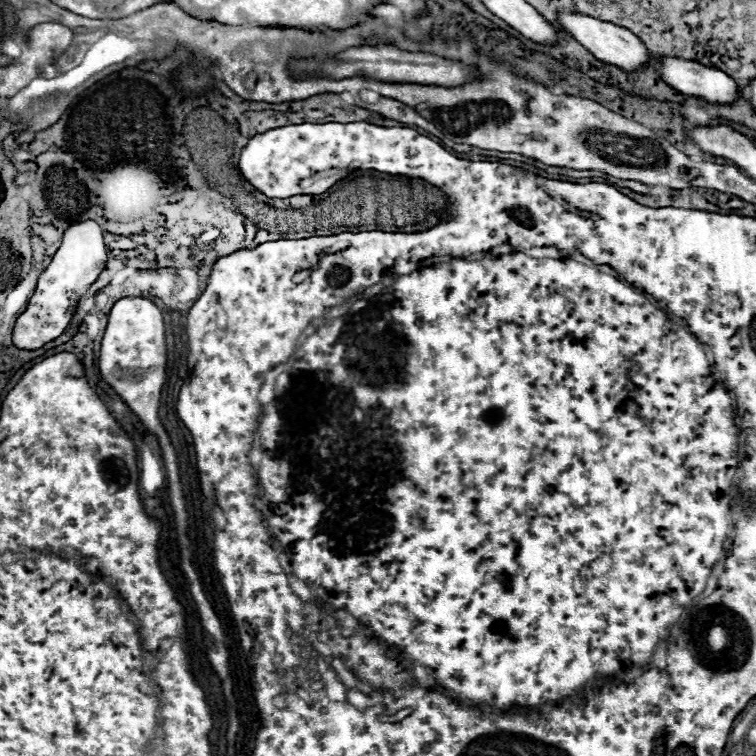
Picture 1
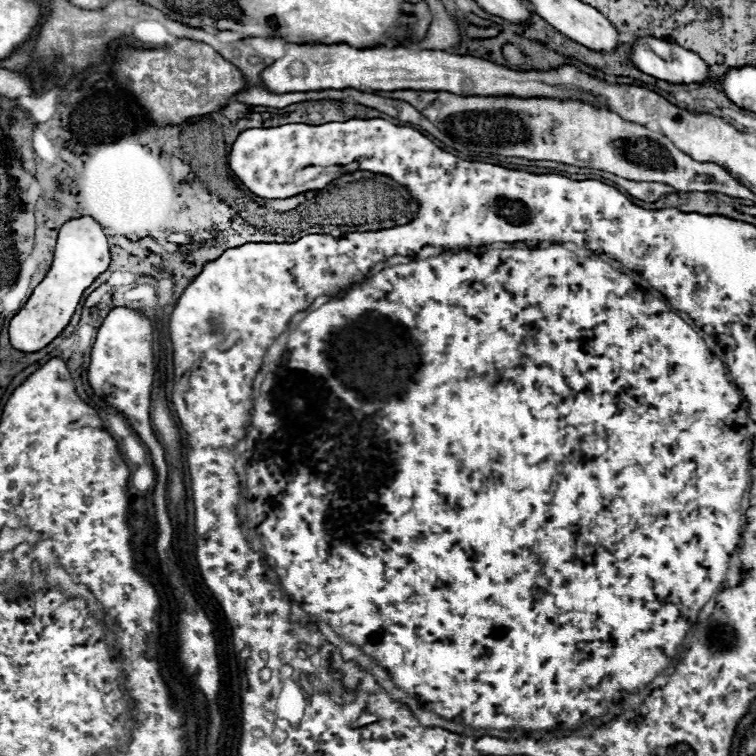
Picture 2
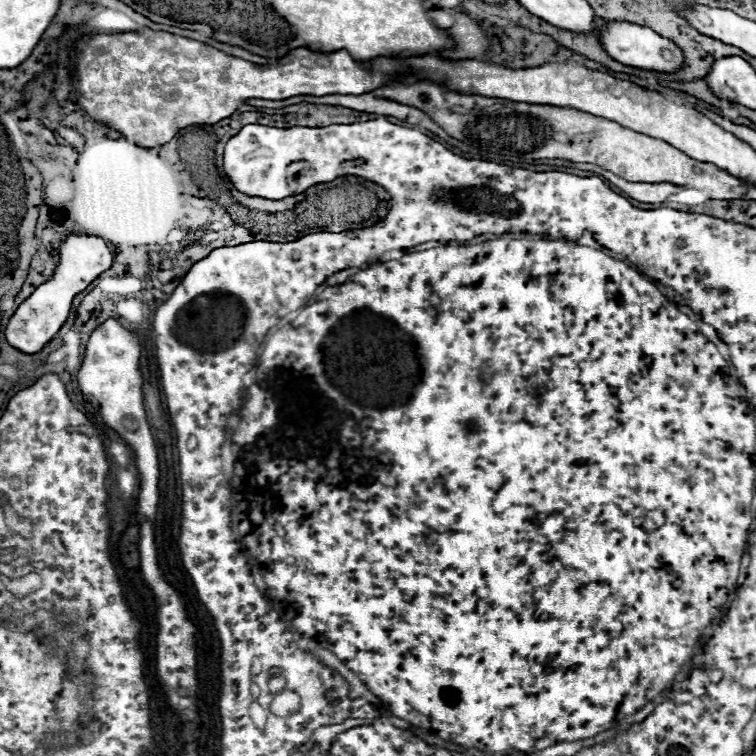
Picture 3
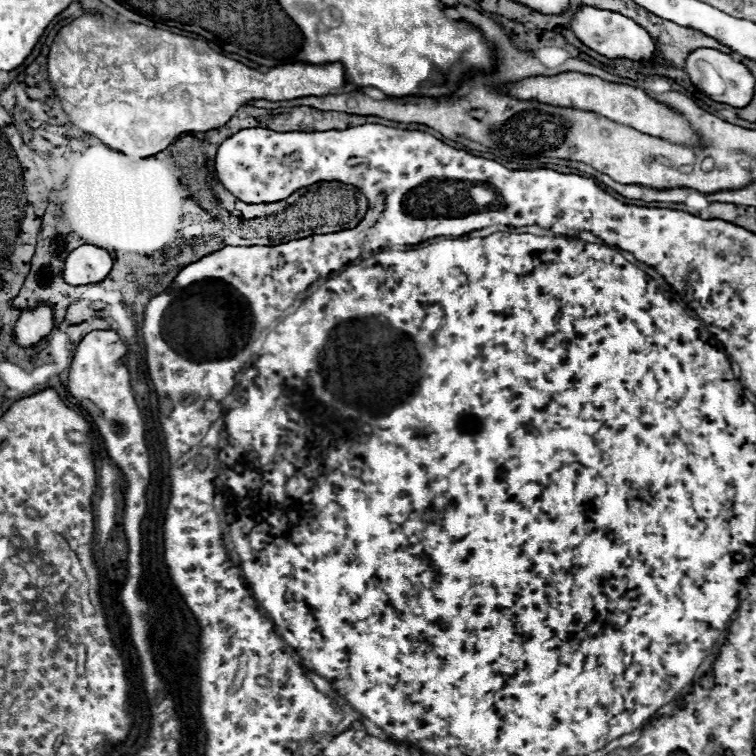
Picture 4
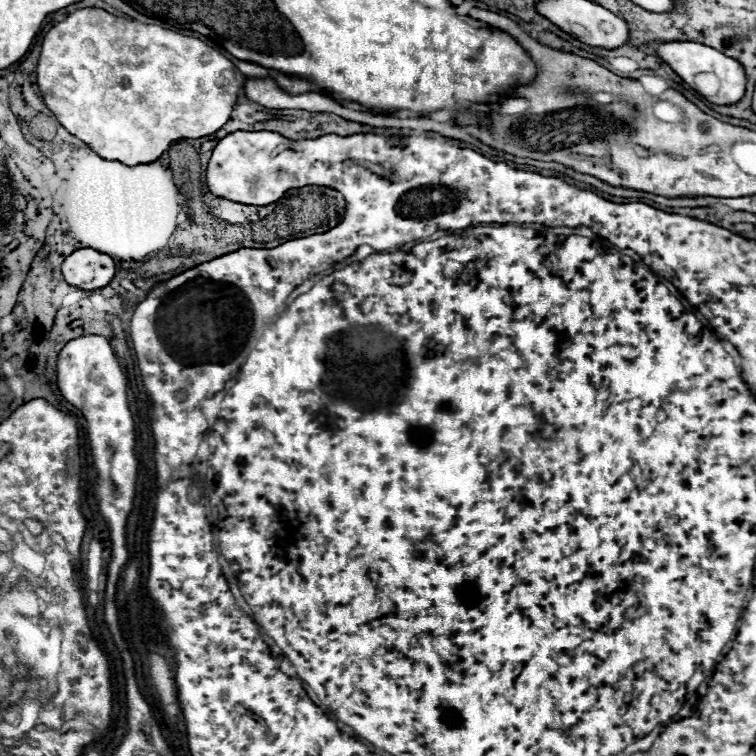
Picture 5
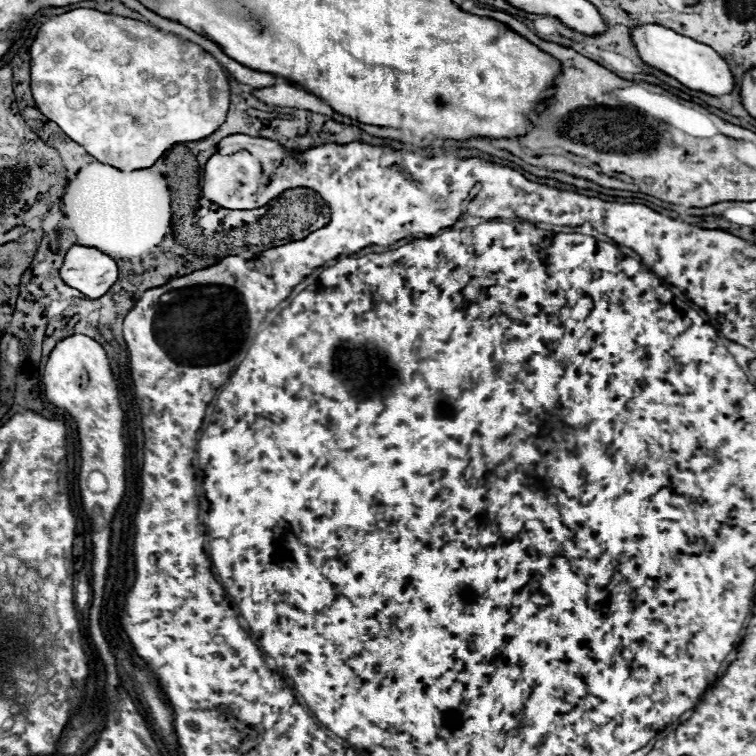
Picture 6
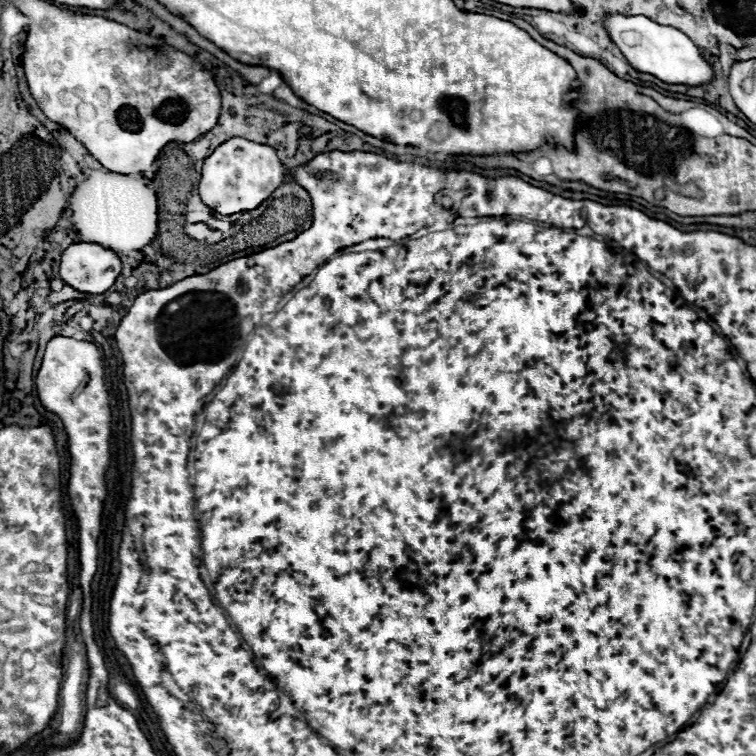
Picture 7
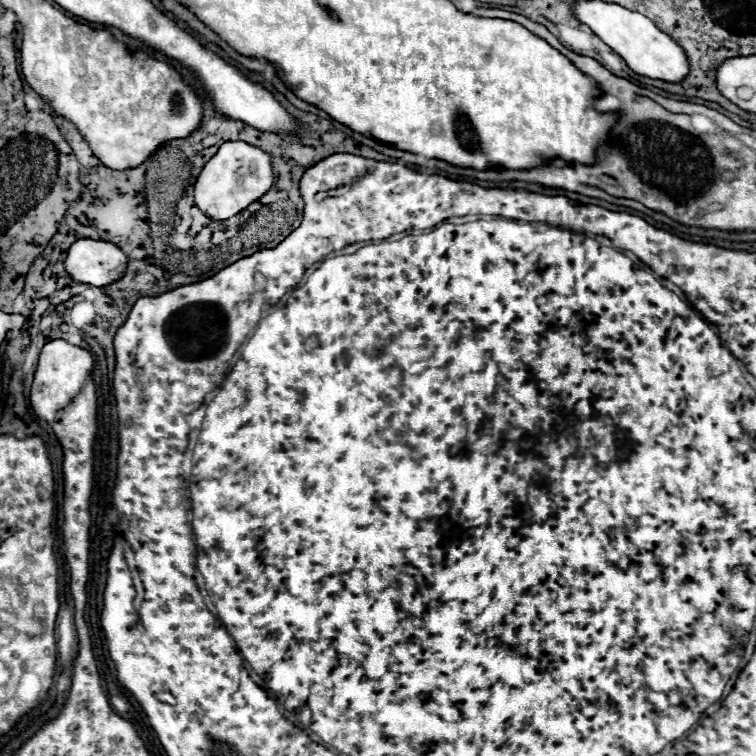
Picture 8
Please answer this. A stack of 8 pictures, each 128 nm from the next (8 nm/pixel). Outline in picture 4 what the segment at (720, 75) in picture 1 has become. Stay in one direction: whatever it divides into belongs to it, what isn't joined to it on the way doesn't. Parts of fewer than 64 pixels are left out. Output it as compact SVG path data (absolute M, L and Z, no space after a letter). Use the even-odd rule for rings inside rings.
M580 6L576 12L572 12L572 30L576 36L592 50L606 58L628 58L628 60L656 60L658 56L658 46L656 40L634 20L618 14L618 12L608 12L608 10L598 10L590 6Z

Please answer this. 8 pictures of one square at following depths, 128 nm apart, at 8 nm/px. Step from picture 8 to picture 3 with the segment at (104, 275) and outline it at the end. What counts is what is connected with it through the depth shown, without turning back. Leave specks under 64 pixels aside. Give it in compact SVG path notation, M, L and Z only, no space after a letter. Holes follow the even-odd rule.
M68 234L60 246L60 262L50 276L48 282L40 284L14 312L4 330L6 340L20 352L34 354L46 346L54 338L54 334L64 326L72 300L78 292L82 292L90 282L94 282L102 272L112 266L112 252L100 236L92 234Z

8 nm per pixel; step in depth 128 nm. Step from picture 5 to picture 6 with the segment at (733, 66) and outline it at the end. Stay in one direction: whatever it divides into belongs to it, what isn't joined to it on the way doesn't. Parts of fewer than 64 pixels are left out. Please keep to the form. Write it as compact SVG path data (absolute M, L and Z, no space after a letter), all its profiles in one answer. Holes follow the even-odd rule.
M644 24L644 26L634 28L632 40L638 48L640 58L646 64L666 72L668 76L676 78L680 84L684 84L692 90L700 90L710 96L724 96L724 94L730 94L734 88L734 78L732 78L732 72L730 72L726 60L716 50L712 50L710 46L706 46L702 42L676 34L674 30L658 26L658 24Z

